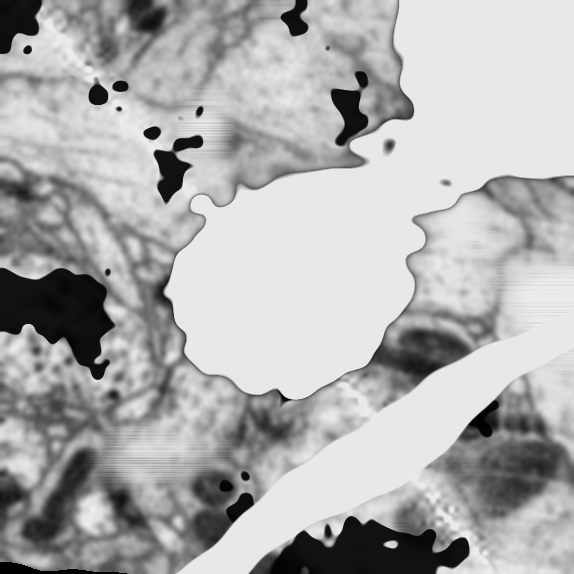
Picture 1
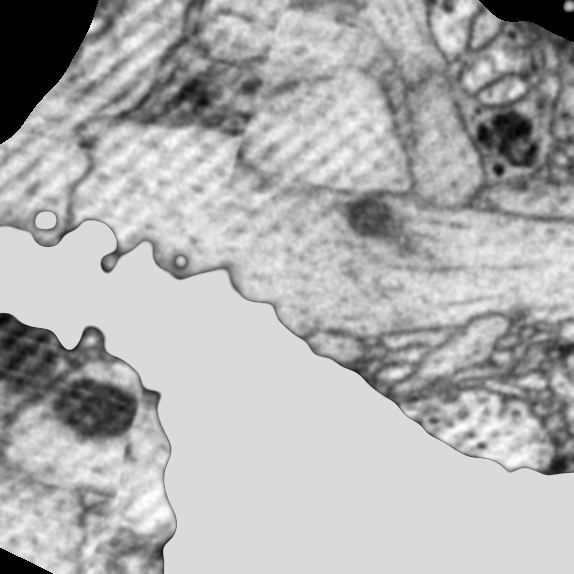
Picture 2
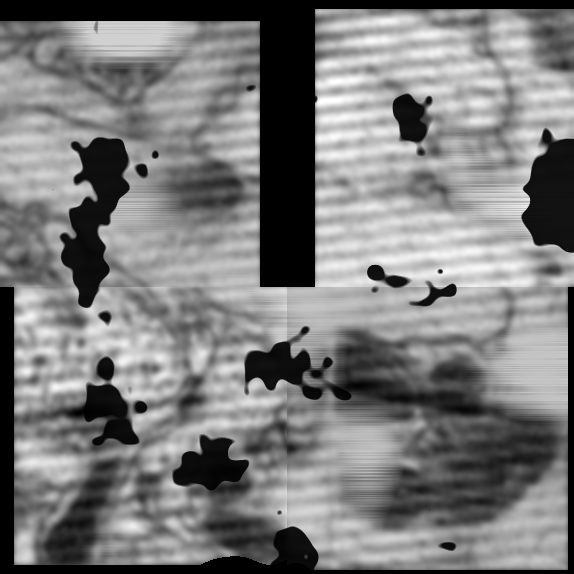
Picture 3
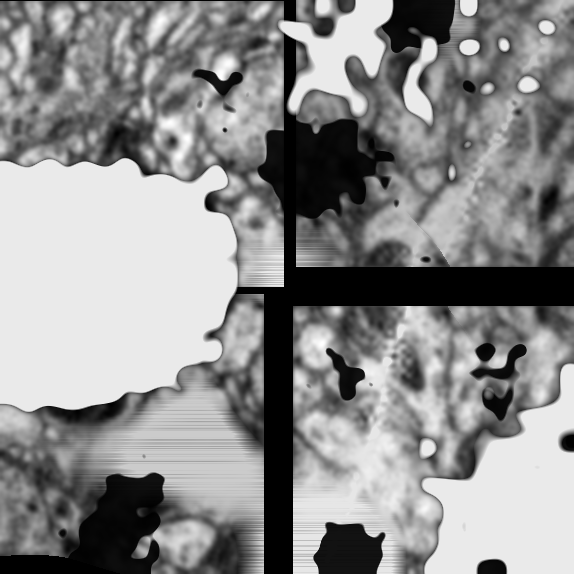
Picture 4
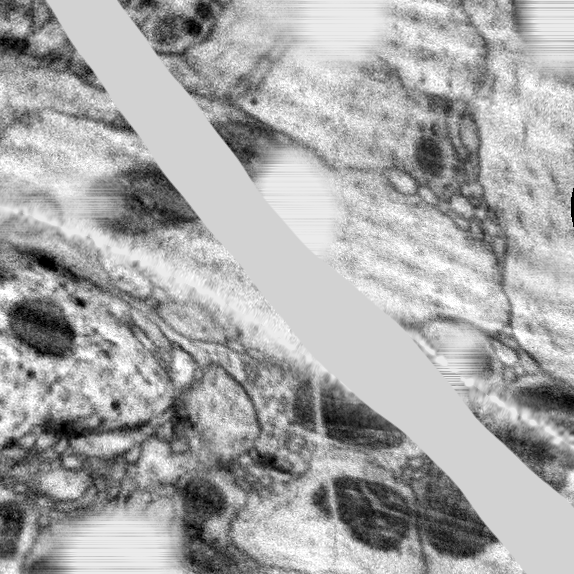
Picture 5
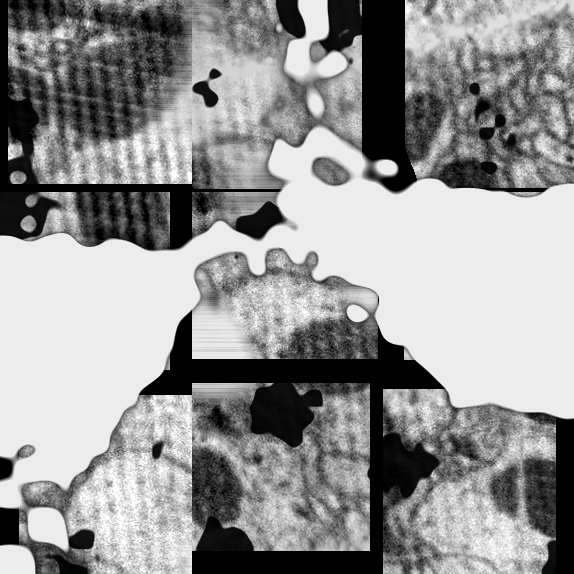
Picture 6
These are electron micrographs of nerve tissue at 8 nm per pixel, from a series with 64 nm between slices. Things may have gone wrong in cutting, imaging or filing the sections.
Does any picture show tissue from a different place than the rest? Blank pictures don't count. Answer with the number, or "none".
4

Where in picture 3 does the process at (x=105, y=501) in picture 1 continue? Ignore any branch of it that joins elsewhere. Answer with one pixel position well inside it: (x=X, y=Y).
(x=134, y=526)

